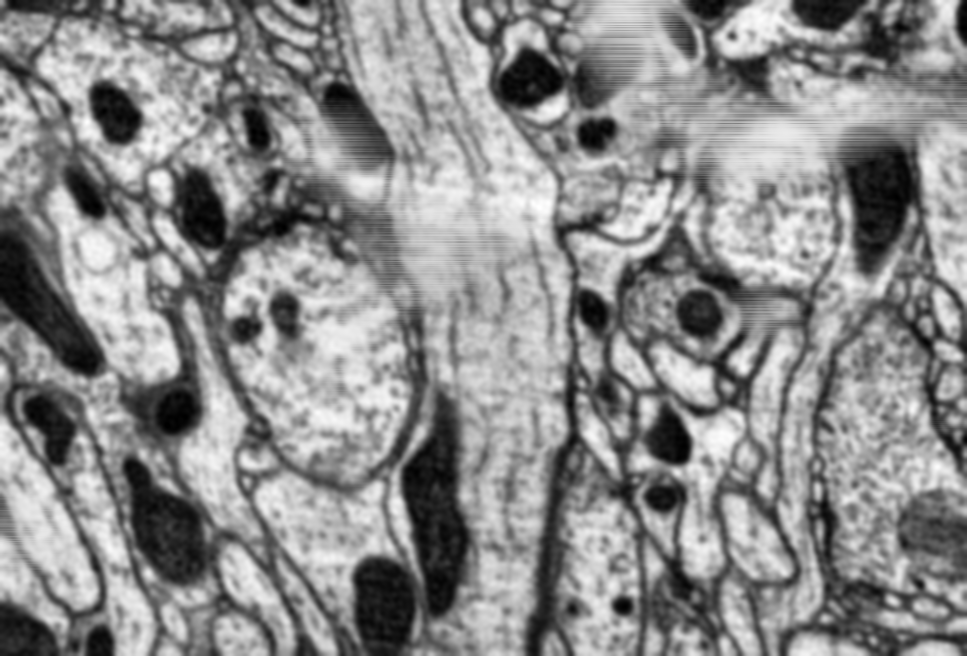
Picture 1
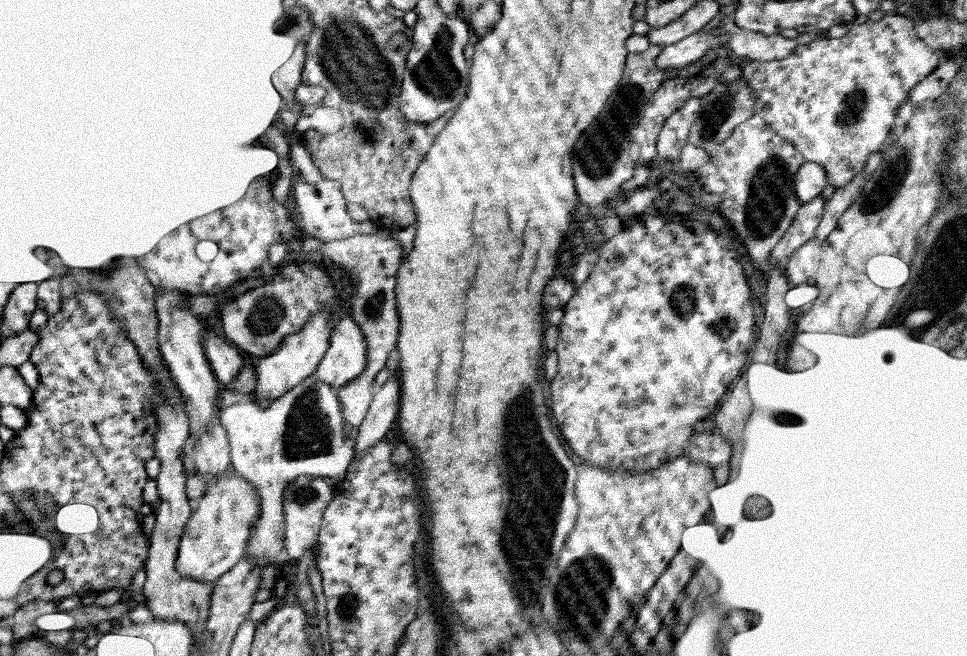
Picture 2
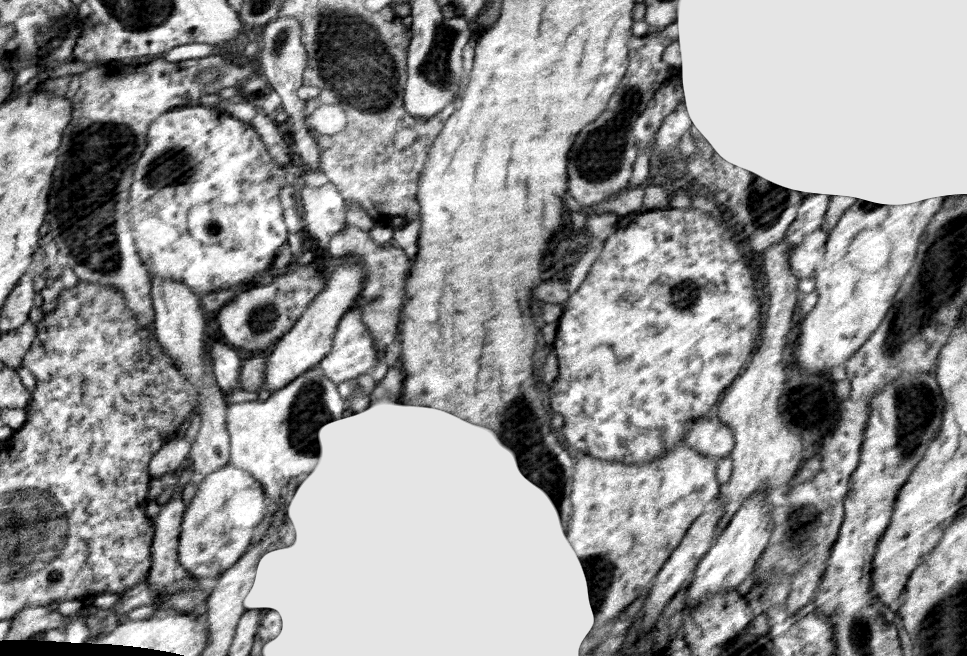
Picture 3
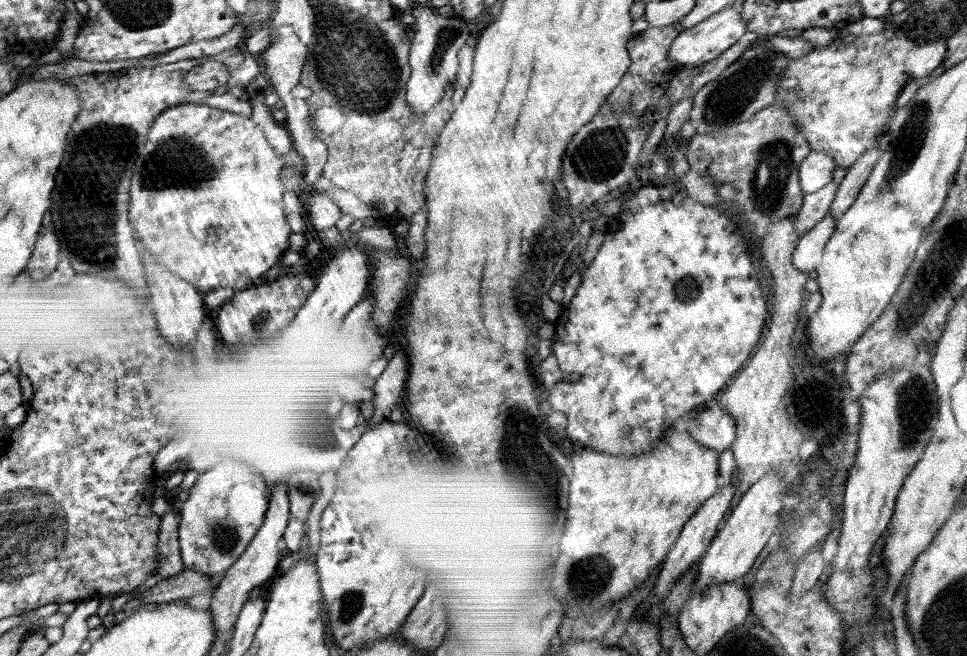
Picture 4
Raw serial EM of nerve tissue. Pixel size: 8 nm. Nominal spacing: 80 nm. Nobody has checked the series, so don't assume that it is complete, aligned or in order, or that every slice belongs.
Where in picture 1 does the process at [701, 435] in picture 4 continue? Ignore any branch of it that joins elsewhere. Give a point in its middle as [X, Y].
[262, 460]

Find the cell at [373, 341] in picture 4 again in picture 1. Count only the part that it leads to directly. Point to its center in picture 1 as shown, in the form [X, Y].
[624, 360]

